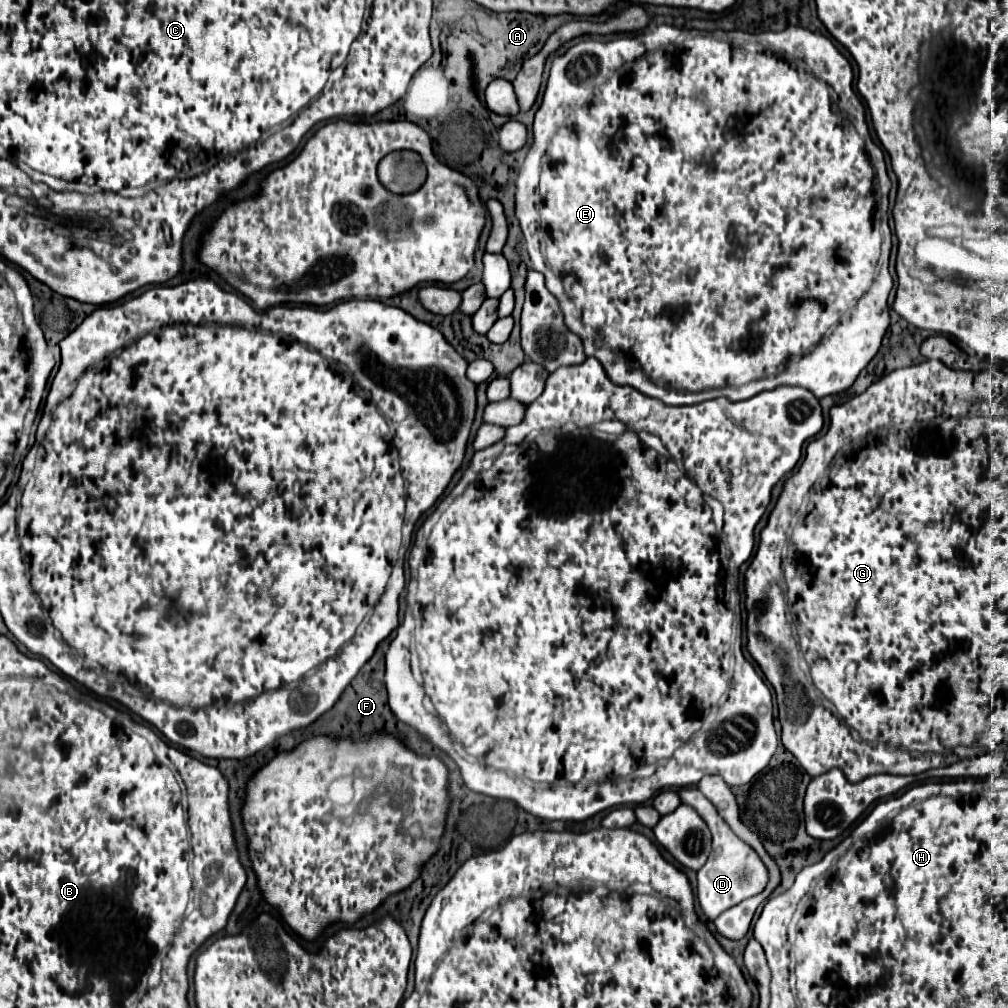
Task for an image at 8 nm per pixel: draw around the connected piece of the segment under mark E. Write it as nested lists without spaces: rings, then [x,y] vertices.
[[[661,25],[661,27],[649,29],[649,31],[631,35],[631,37],[617,37],[617,39],[611,39],[611,41],[605,41],[605,43],[593,41],[593,39],[579,41],[577,45],[569,47],[569,51],[565,55],[559,55],[559,57],[553,59],[547,89],[545,89],[543,101],[541,101],[541,107],[535,113],[533,145],[529,147],[525,163],[523,163],[523,167],[519,171],[519,177],[517,177],[515,215],[521,223],[521,229],[523,229],[523,235],[525,235],[525,241],[527,241],[530,266],[533,267],[533,270],[544,275],[547,289],[559,299],[559,305],[563,309],[567,327],[583,339],[585,353],[599,359],[599,363],[603,365],[603,369],[607,371],[607,375],[613,383],[631,385],[637,391],[641,391],[643,395],[659,399],[665,405],[695,405],[695,403],[703,403],[703,401],[717,399],[717,397],[727,397],[731,401],[743,401],[743,399],[749,399],[749,397],[753,397],[761,391],[775,389],[779,385],[799,385],[799,387],[809,389],[817,399],[821,399],[825,395],[833,395],[833,393],[841,393],[841,391],[849,389],[853,385],[853,381],[857,379],[857,375],[877,355],[877,351],[881,347],[881,339],[883,339],[883,335],[889,327],[887,295],[893,287],[893,279],[889,272],[892,235],[888,224],[891,181],[885,173],[885,163],[873,163],[871,165],[869,156],[884,156],[884,151],[869,135],[869,127],[865,123],[865,107],[863,107],[861,99],[857,97],[858,94],[854,91],[853,80],[851,63],[837,51],[837,47],[827,37],[823,37],[819,33],[813,33],[809,29],[803,29],[803,27],[789,27],[789,29],[779,31],[779,33],[773,33],[773,31],[763,33],[761,43],[731,45],[731,43],[721,41],[721,39],[695,37],[689,31],[681,31],[677,27]]]

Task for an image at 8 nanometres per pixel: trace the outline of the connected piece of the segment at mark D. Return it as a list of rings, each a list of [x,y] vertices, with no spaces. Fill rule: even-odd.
[[[697,787],[681,789],[679,797],[685,805],[691,805],[705,819],[705,823],[709,825],[709,829],[713,833],[713,851],[711,851],[707,863],[697,871],[697,899],[701,903],[701,909],[705,911],[705,915],[709,919],[717,919],[729,907],[761,893],[767,887],[769,873],[767,873],[765,863],[757,857],[757,853],[729,829],[729,825],[717,813],[713,803]]]

